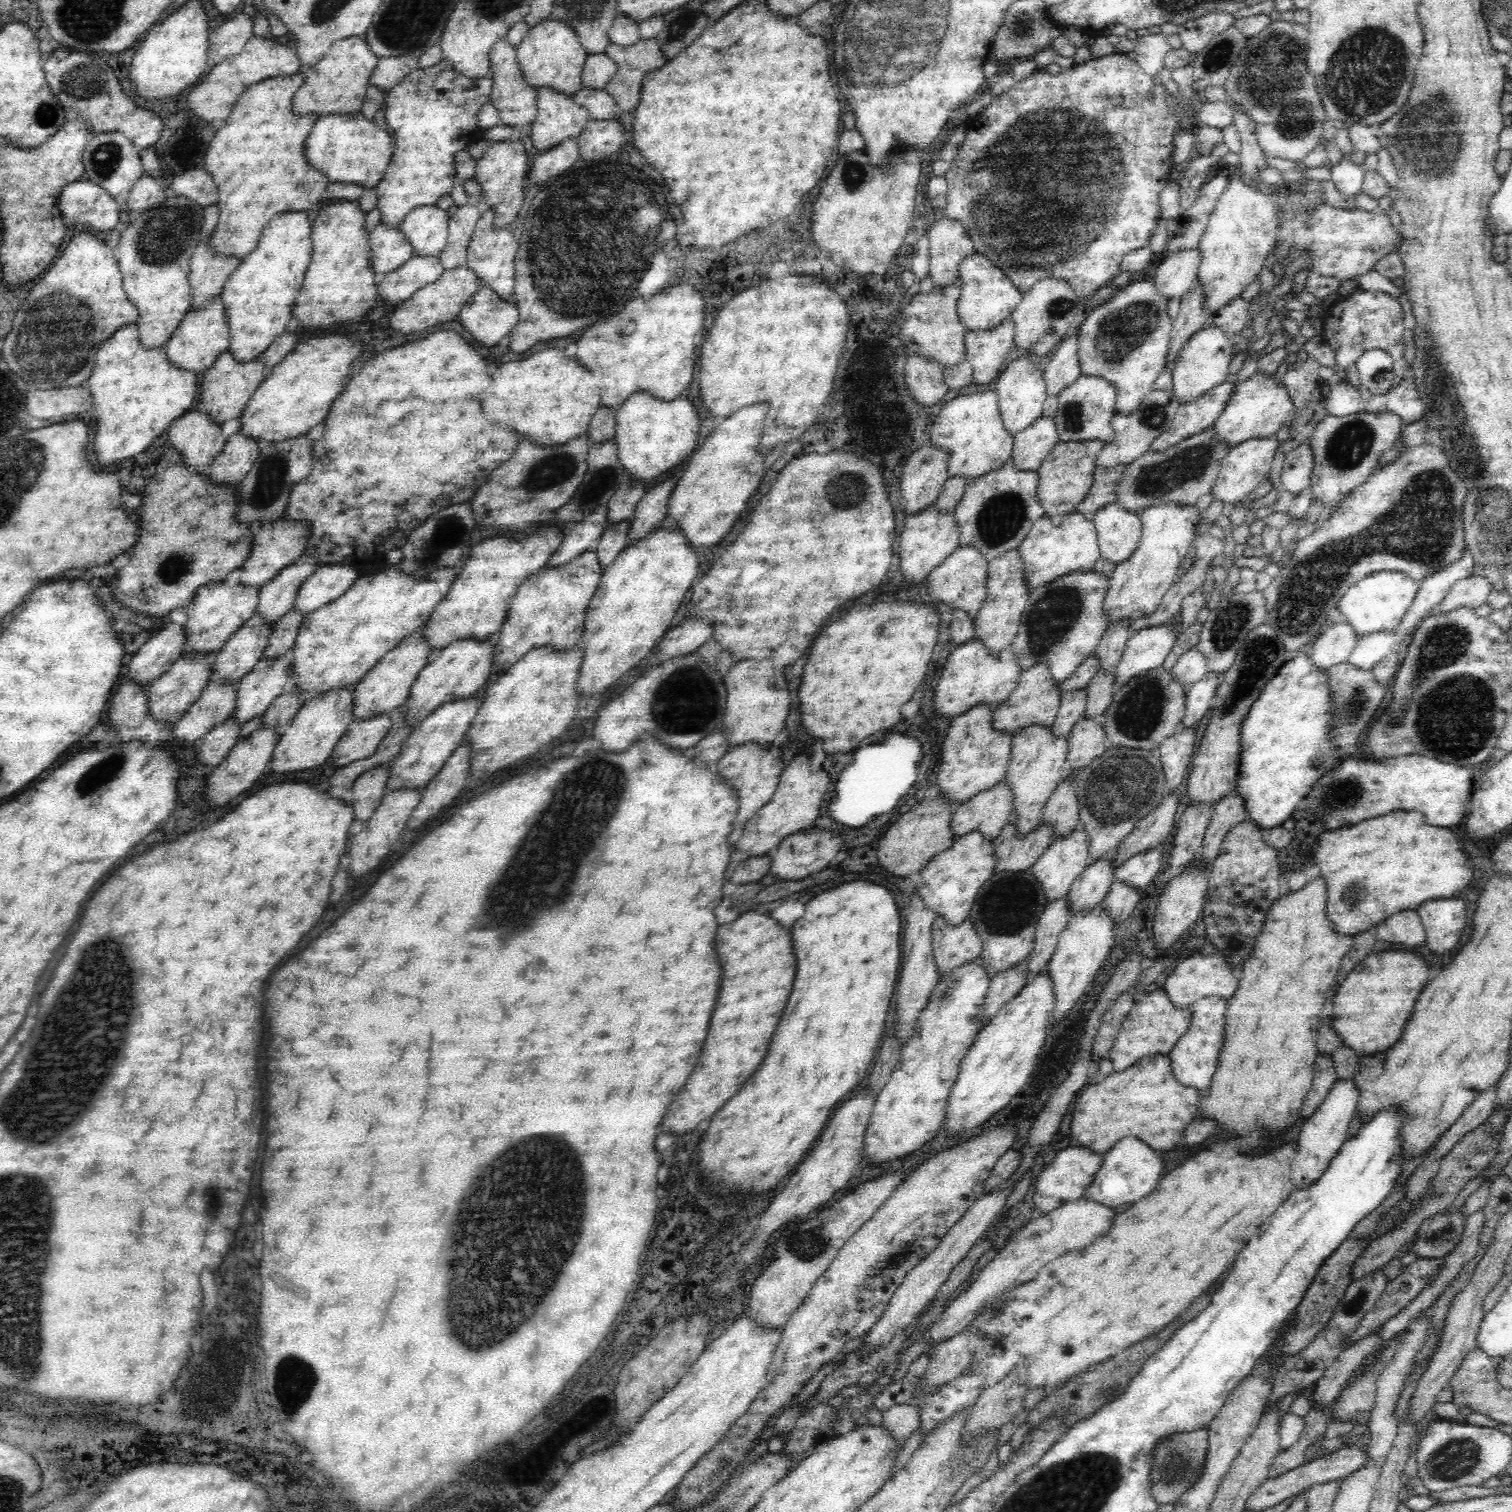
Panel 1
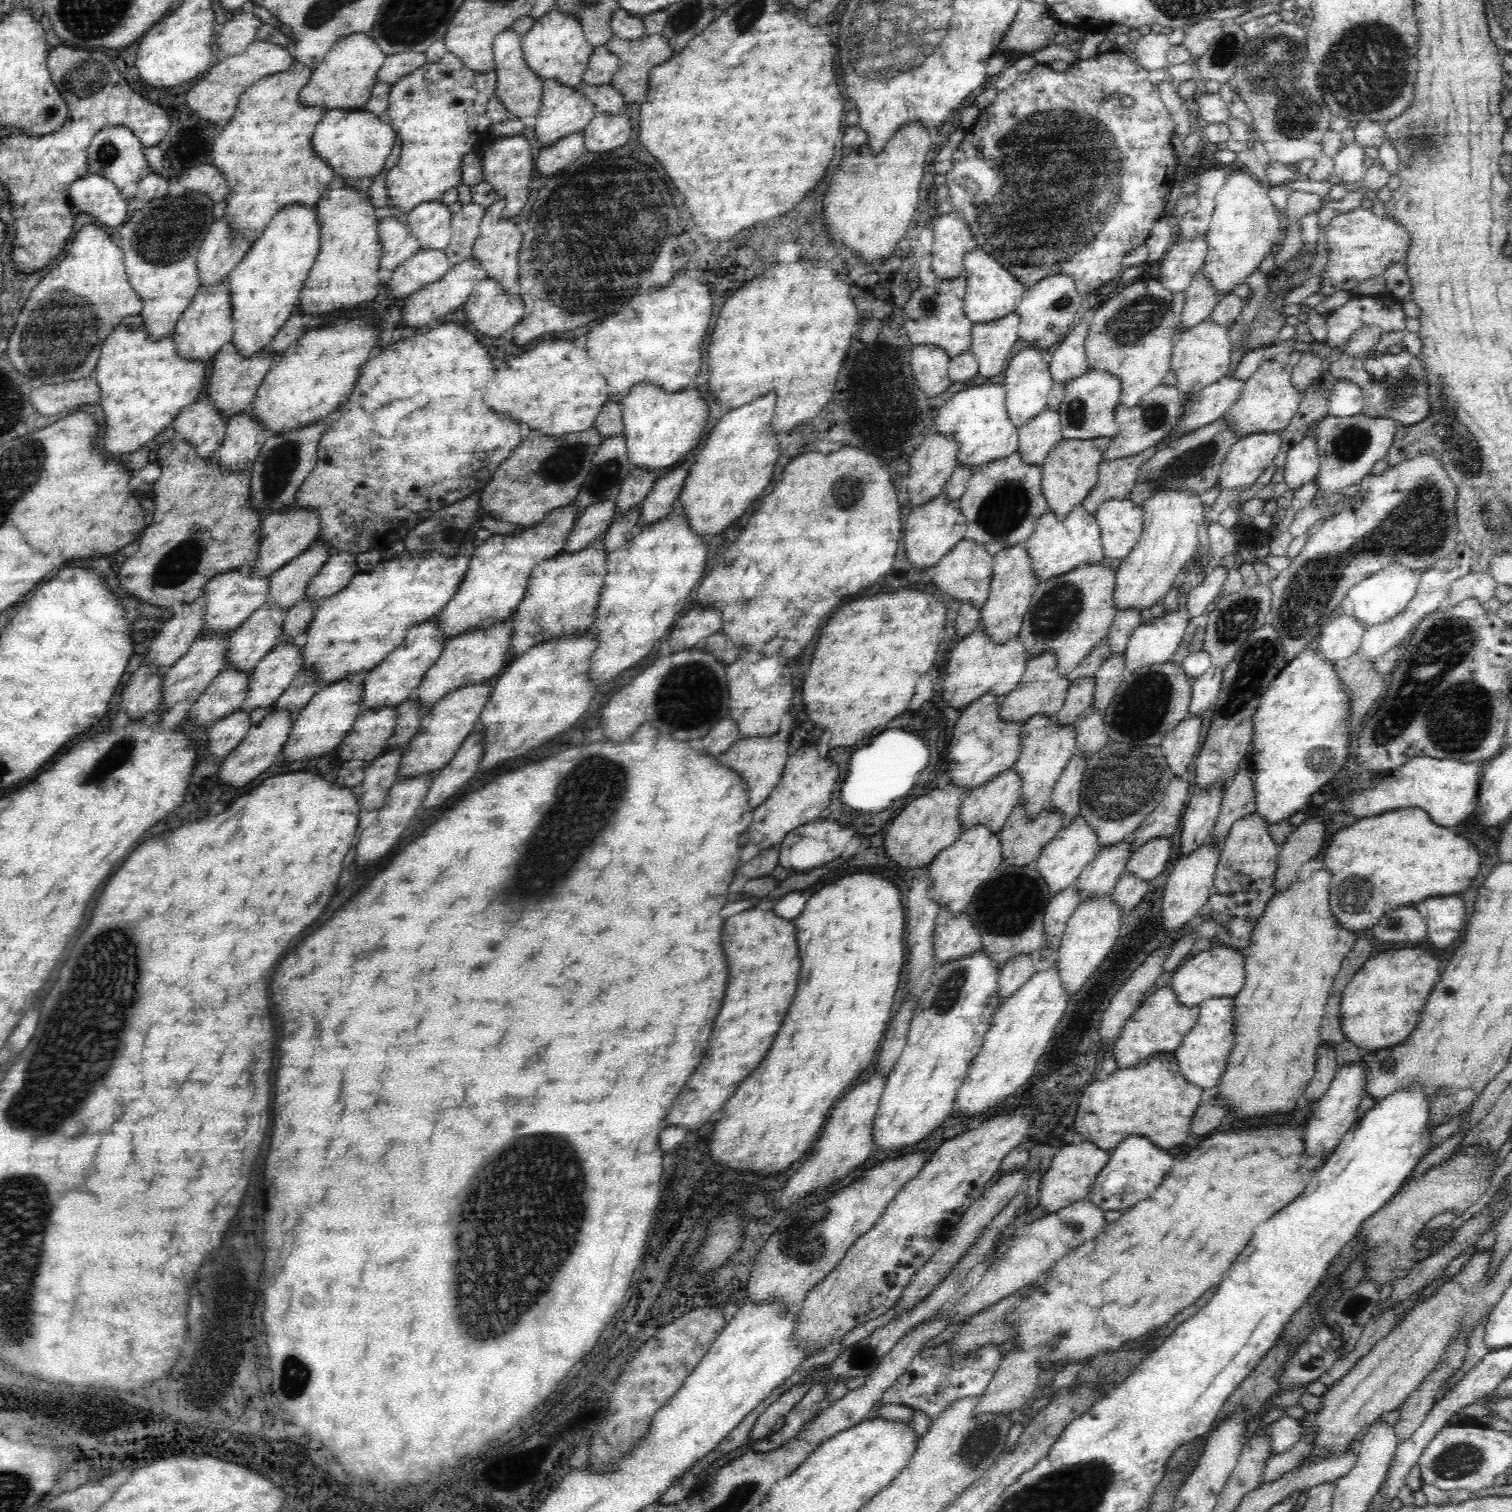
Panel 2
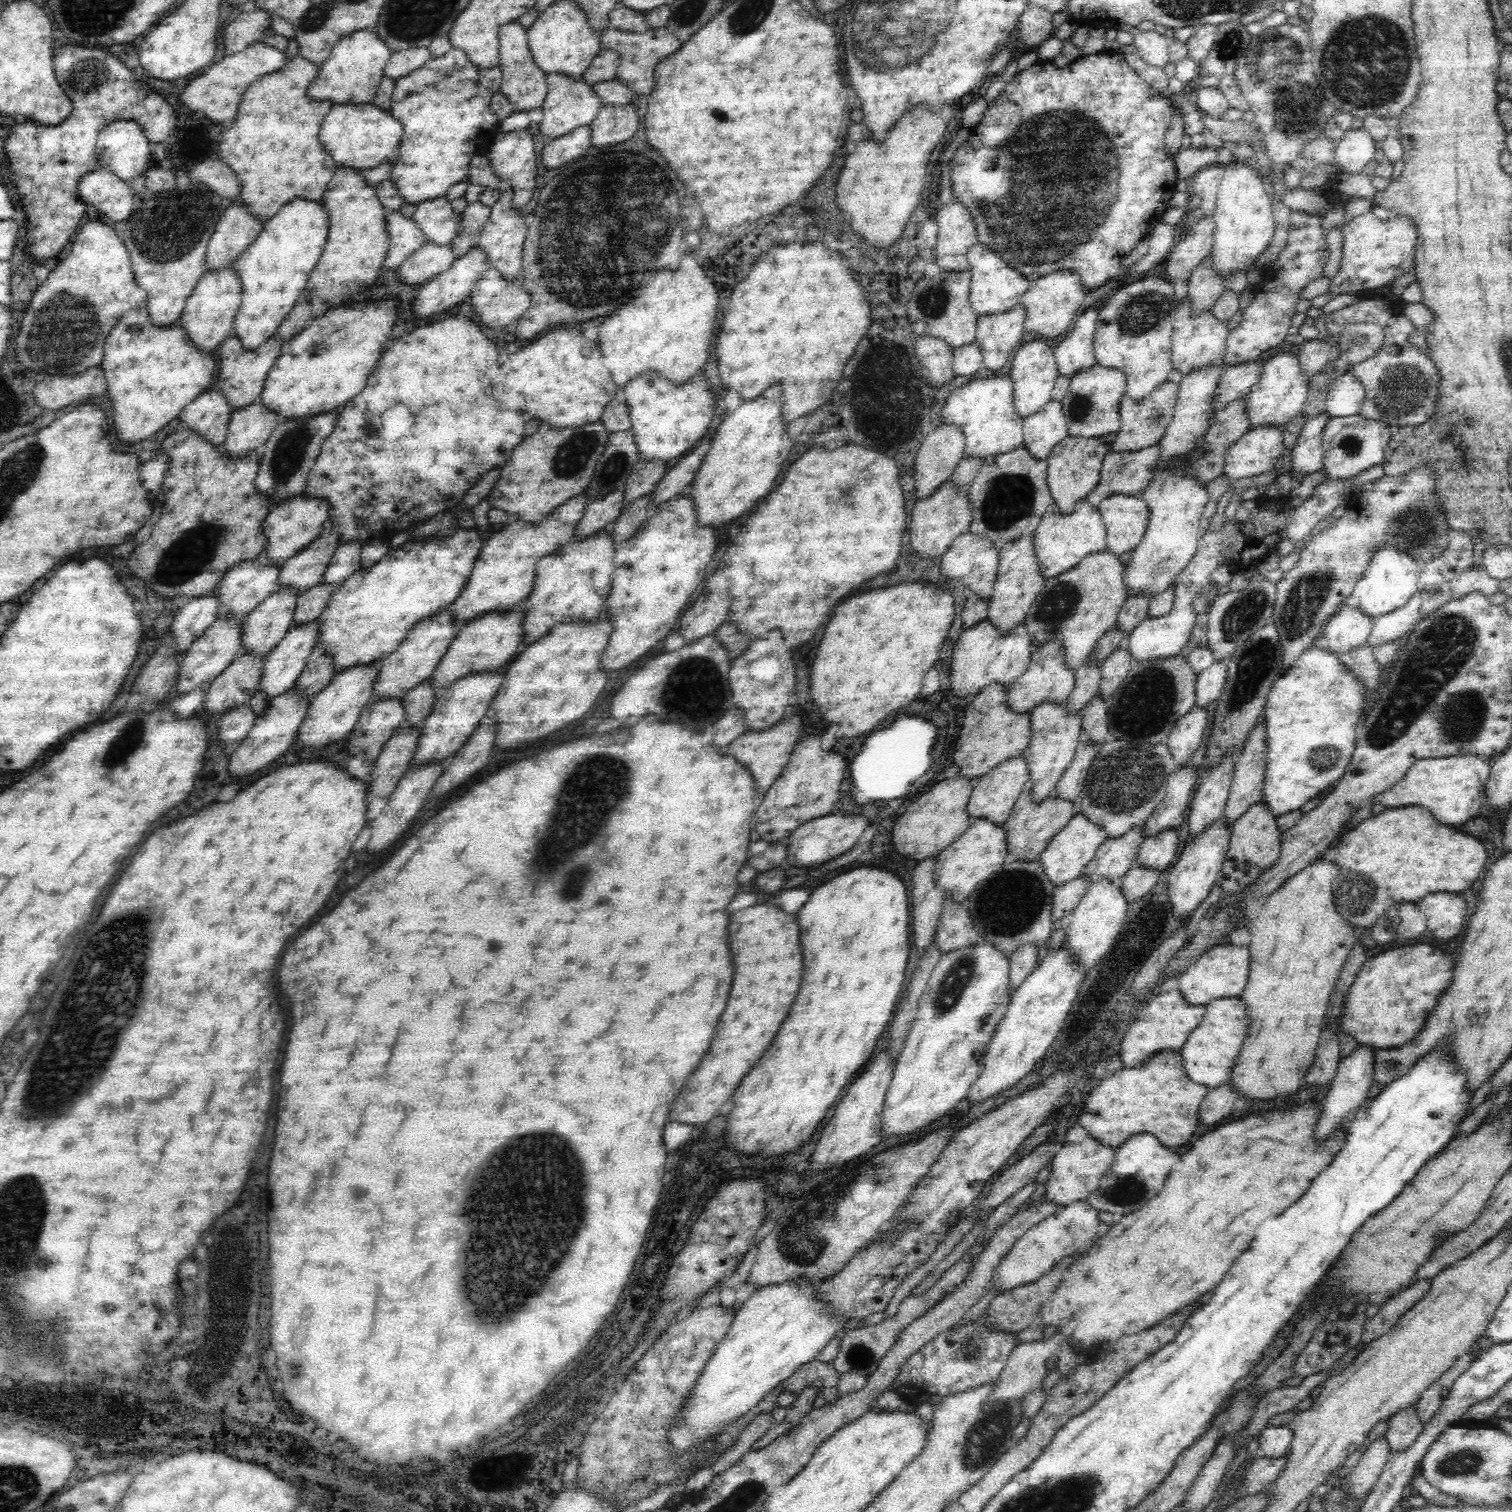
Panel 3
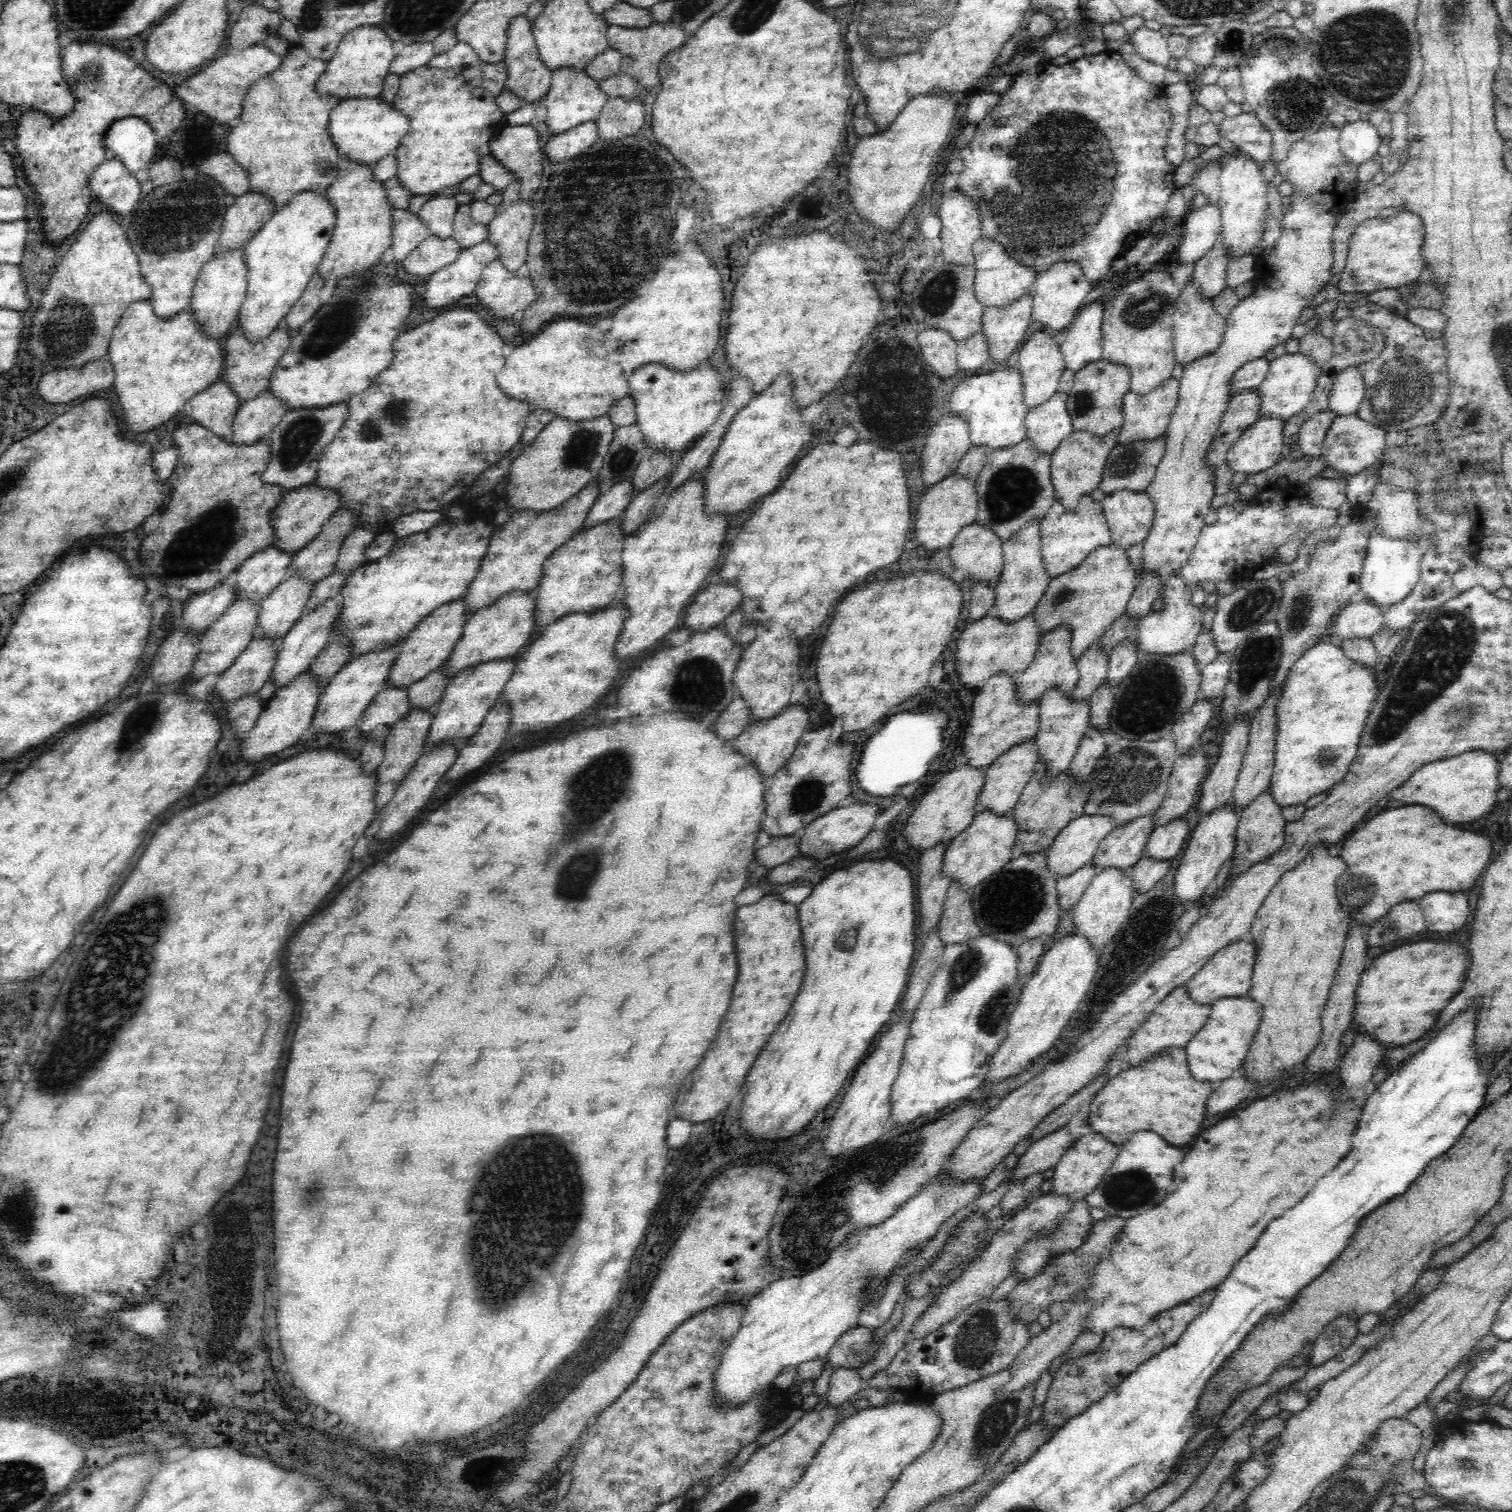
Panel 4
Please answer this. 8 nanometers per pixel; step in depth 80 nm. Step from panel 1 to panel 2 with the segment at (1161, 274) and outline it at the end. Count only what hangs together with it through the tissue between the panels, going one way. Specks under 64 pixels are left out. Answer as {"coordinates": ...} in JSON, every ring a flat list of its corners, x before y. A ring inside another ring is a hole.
{"coordinates":[[1206,232,1188,240,1179,240,1172,244,1165,258,1161,260,1159,281,1164,288,1173,293,1188,288,1190,280,1203,266,1208,256]]}

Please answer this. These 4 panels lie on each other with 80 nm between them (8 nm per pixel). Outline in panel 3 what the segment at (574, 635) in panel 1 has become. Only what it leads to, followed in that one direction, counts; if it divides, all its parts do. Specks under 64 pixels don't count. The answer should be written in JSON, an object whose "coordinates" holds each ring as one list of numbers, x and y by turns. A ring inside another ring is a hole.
{"coordinates":[[602,530,582,540,573,540,570,544,556,548,550,554,542,557,535,566,536,580,532,592,522,602,525,609,525,619,522,625,522,638,524,644,532,644,547,636,557,623,577,622,591,623,599,618,604,603,608,600,612,589,613,560,615,559,617,545,612,533]]}

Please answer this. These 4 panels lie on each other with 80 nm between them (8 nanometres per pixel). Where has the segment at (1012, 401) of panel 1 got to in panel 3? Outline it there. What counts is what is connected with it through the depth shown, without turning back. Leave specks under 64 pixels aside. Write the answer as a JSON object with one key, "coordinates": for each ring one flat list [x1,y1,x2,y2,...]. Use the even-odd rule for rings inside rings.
{"coordinates":[[1030,340,1022,345,1014,355,1013,367,1009,373,1013,382,1013,406,1023,418,1040,411,1040,408,1052,399,1050,392,1054,390,1054,384,1060,375,1054,345,1047,340]]}

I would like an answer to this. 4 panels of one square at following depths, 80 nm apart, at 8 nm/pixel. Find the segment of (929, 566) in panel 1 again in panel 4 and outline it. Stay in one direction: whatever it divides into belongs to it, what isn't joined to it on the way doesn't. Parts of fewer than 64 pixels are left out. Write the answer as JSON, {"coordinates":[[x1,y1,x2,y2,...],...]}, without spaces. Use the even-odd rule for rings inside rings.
{"coordinates":[[954,472,947,478,930,486,923,494,922,502,918,506,916,516,916,538,926,550,940,550,950,545,960,530,968,524,975,522,978,512,977,491,975,490,975,479,960,477]]}

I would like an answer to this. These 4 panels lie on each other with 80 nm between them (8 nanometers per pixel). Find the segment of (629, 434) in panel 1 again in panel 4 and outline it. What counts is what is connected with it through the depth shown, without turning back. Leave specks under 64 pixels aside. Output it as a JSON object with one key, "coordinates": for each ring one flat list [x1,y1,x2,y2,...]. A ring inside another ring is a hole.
{"coordinates":[[708,360,688,371,648,363,629,378,629,395,635,400,636,420,645,444,656,452,687,450,714,424,726,398,725,378]]}

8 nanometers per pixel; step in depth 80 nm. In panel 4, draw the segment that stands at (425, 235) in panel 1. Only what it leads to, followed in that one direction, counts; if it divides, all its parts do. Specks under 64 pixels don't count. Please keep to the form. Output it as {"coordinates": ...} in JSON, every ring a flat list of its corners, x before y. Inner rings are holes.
{"coordinates":[[436,195,422,206,418,215,429,228,430,234,444,240,452,236,458,207,459,203,454,196]]}

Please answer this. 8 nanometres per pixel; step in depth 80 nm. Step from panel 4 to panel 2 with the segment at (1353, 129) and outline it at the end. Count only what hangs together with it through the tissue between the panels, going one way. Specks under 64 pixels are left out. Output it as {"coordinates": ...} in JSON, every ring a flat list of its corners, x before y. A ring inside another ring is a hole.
{"coordinates":[[1358,141,1340,142,1339,148,1332,156,1335,164,1335,174,1344,182,1358,182,1366,173,1364,160,1367,157,1364,149,1366,146,1358,144]]}

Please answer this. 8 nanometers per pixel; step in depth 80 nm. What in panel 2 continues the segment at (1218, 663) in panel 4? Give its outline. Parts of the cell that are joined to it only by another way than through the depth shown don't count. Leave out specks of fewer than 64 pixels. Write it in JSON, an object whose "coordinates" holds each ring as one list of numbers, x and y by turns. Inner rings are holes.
{"coordinates":[[1212,665,1202,676,1192,680,1189,715,1201,716,1217,699,1223,679,1224,666]]}

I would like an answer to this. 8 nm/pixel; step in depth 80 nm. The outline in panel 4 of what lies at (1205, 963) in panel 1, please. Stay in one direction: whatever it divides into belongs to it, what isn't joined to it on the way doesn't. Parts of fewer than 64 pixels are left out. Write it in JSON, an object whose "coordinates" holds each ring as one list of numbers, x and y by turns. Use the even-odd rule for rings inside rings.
{"coordinates":[[1238,941,1222,948,1214,954,1192,978,1186,981,1190,999,1198,1004,1211,1004,1220,998,1246,997,1252,990,1253,966,1256,966,1256,944]]}

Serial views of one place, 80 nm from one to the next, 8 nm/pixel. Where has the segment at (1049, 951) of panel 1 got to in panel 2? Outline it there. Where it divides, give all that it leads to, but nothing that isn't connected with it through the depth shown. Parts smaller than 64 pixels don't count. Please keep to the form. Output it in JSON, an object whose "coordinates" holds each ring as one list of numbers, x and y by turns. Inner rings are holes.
{"coordinates":[[1075,885,1064,888,1063,891,1054,892,1044,913,1044,931,1050,938,1061,937,1065,932,1070,915,1082,902,1079,890]]}

